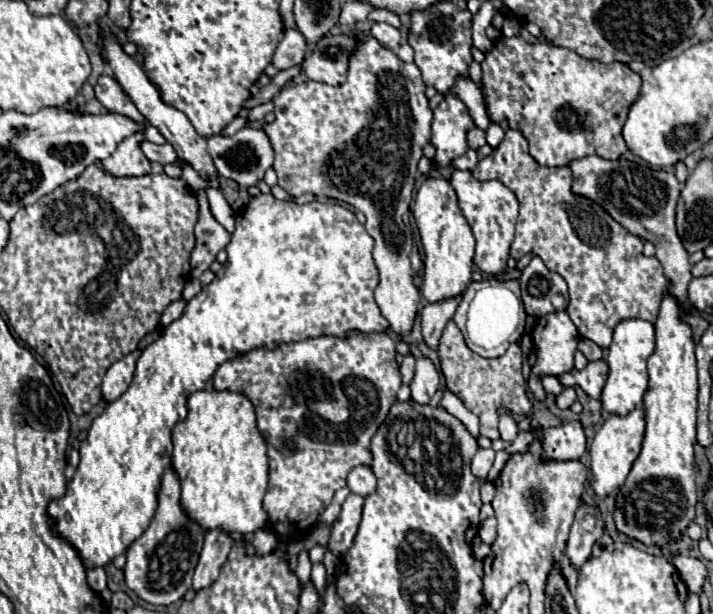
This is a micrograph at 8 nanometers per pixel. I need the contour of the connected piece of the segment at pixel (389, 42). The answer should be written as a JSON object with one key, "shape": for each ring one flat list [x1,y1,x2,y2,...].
{"shape":[[373,23,371,27,371,35,383,45,383,47,389,47,389,49,397,49,401,45,401,33,387,25,387,23]]}

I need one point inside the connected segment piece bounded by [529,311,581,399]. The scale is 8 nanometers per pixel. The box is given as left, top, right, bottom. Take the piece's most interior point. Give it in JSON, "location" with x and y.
{"location":[555,337]}

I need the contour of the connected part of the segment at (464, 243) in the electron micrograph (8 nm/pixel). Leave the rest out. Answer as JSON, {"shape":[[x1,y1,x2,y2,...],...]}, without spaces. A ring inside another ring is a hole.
{"shape":[[427,179,417,191,413,217,421,235,421,245,425,253,425,271,421,293,429,303,457,297,471,283,473,269,473,253,475,253,475,237,467,219,459,213,459,203,453,187,445,179]]}

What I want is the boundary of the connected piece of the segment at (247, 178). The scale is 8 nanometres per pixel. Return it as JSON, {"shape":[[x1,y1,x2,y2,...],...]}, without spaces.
{"shape":[[245,127,241,131,237,131,231,137,225,135,213,135,207,139,207,151,213,159,213,165,219,173,219,177,223,179,231,179,239,185,239,193,241,197,247,197,247,189,257,185,259,181,263,181,263,175,269,167,273,167,273,149,271,149,271,141,267,137,267,133,263,129,251,129]]}

